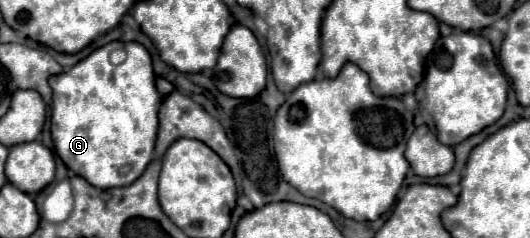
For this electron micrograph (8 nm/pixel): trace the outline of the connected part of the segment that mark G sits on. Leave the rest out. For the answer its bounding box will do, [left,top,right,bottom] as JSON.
[49,42,161,188]

